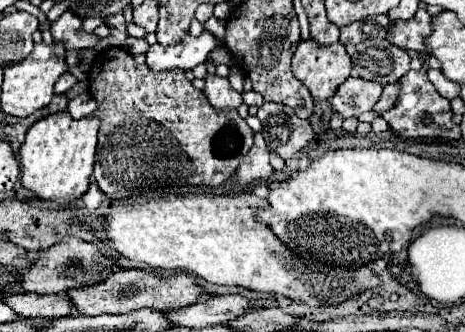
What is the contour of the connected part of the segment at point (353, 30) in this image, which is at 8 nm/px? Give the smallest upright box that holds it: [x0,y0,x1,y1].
[341,21,365,45]

